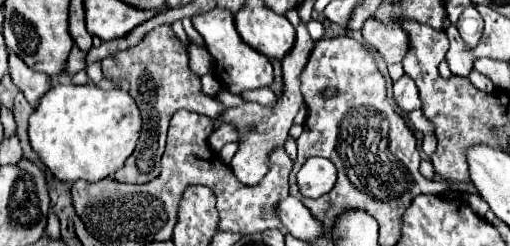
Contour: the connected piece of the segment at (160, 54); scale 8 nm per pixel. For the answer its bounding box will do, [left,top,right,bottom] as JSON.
[101,25,225,183]

